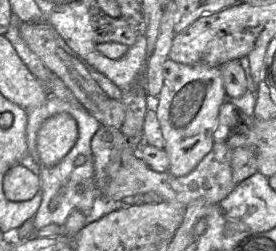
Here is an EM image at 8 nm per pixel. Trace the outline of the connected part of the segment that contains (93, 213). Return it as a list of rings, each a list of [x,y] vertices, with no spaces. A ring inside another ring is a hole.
[[[48,97],[47,101],[35,108],[27,111],[26,140],[28,153],[36,163],[40,164],[40,181],[42,190],[42,200],[40,207],[33,217],[36,231],[49,224],[65,225],[70,213],[79,210],[87,217],[87,224],[98,220],[104,216],[99,211],[99,202],[102,200],[97,181],[94,176],[94,161],[91,152],[91,140],[101,124],[86,111],[82,106],[76,106],[69,102],[62,101],[55,97]],[[68,113],[77,123],[78,137],[76,143],[65,157],[52,167],[43,166],[37,149],[37,135],[41,125],[50,117],[57,114]],[[52,200],[57,200],[58,206],[55,210],[50,210]]]

